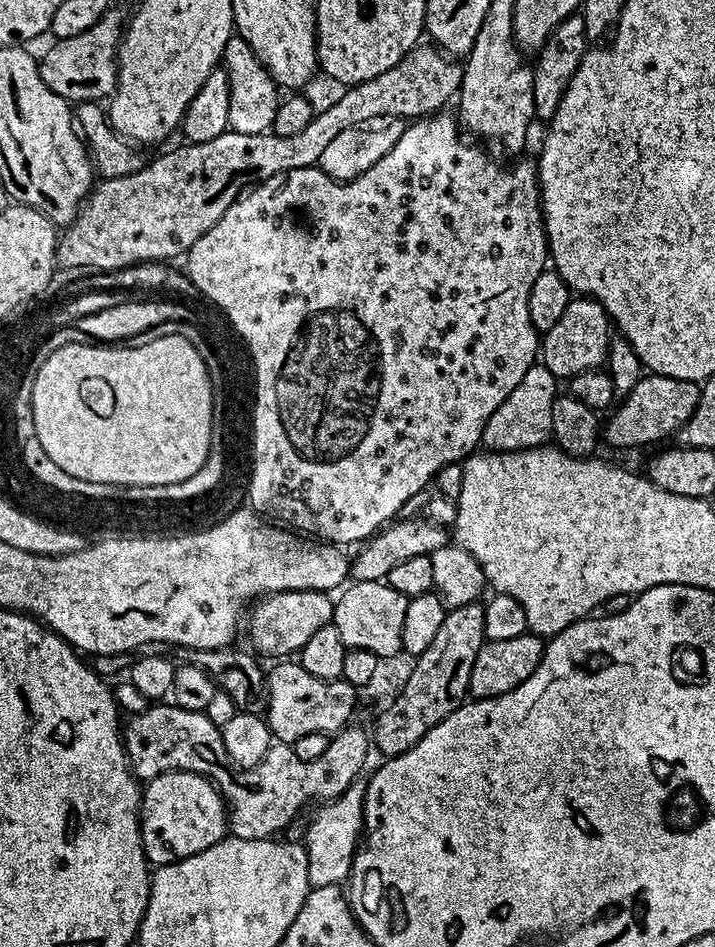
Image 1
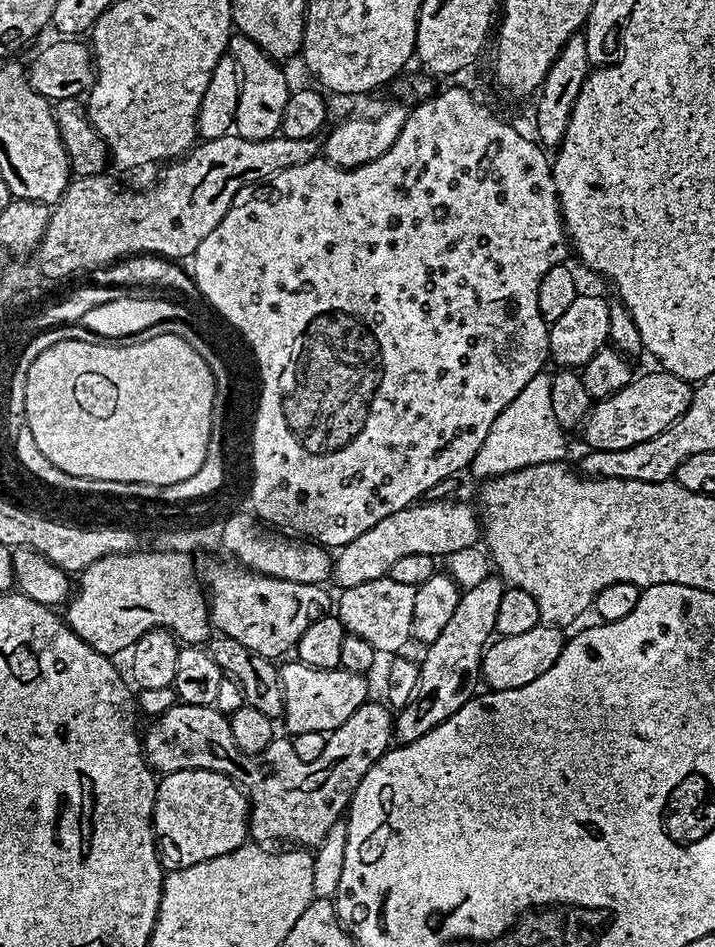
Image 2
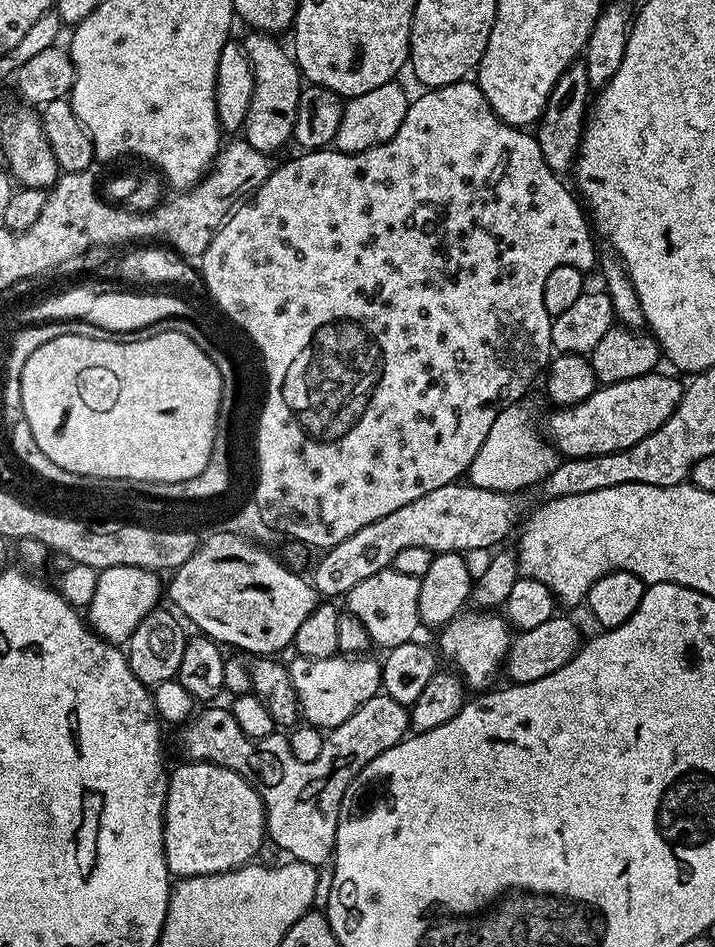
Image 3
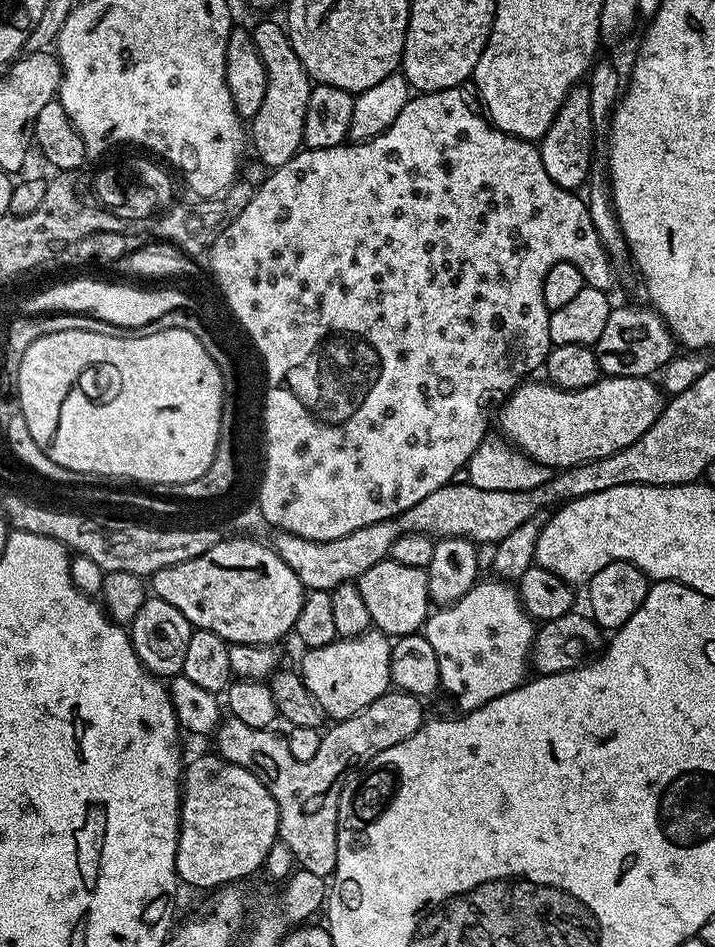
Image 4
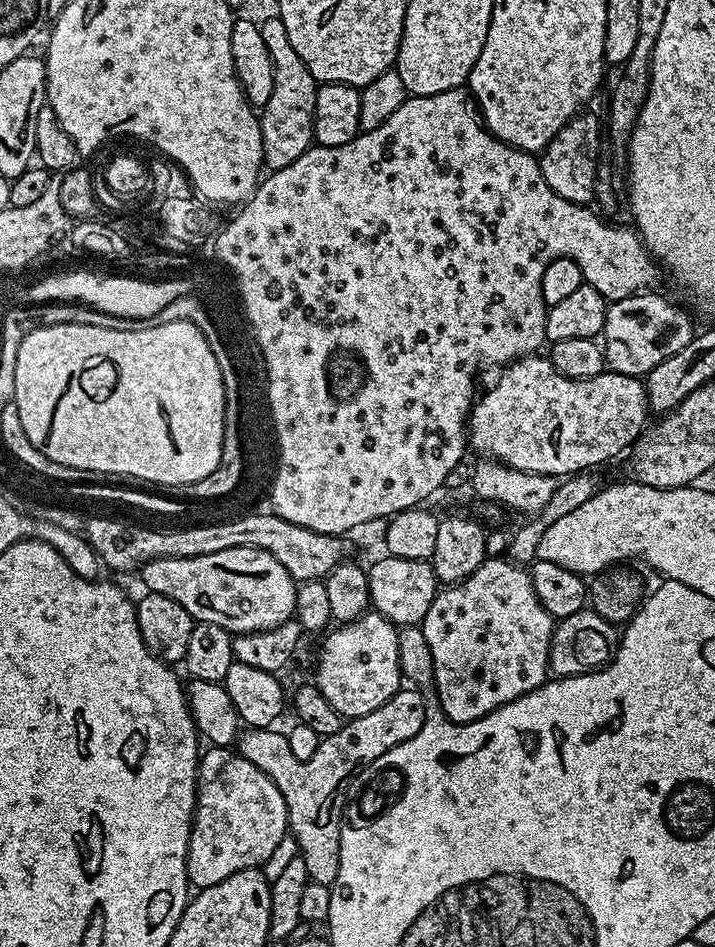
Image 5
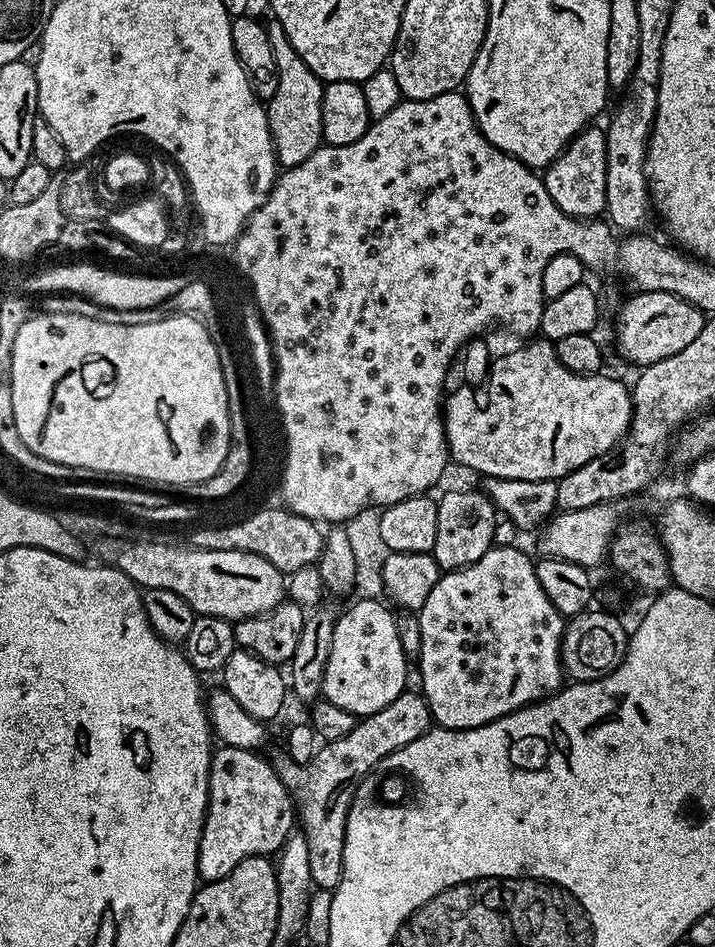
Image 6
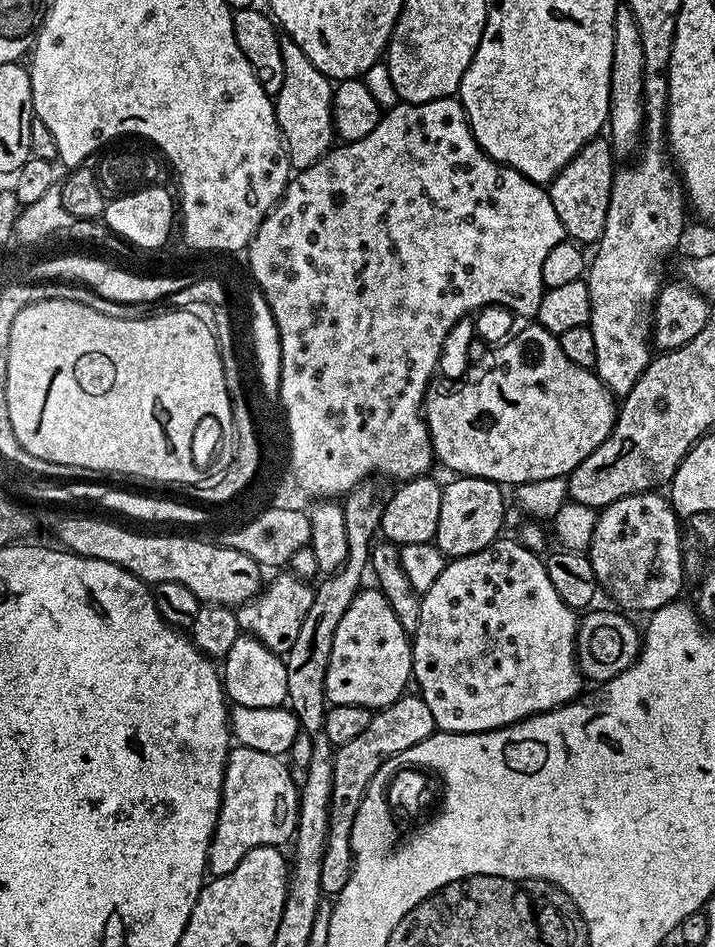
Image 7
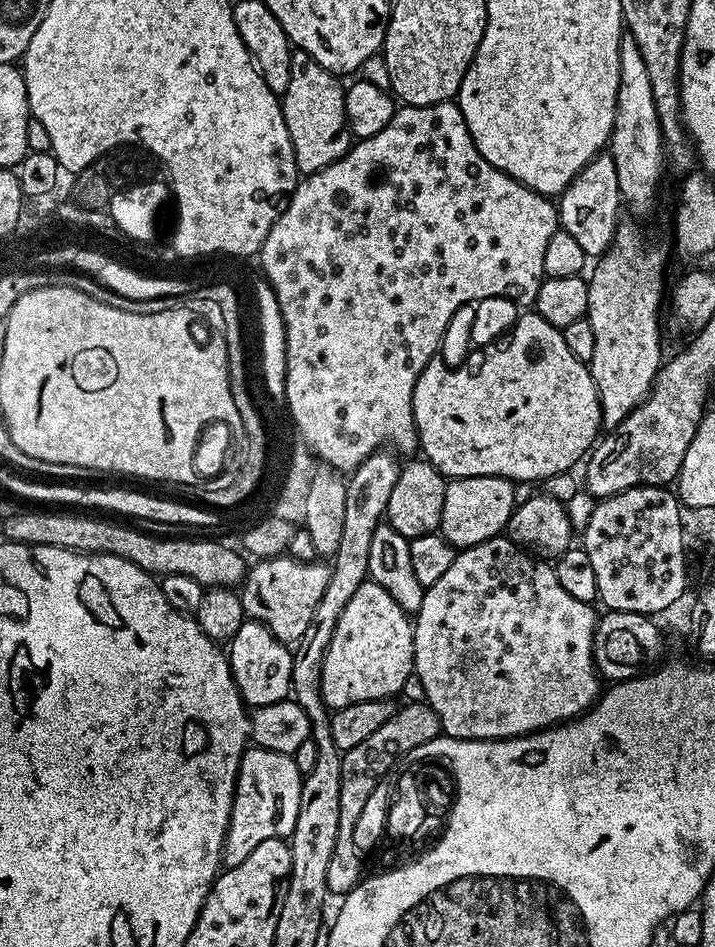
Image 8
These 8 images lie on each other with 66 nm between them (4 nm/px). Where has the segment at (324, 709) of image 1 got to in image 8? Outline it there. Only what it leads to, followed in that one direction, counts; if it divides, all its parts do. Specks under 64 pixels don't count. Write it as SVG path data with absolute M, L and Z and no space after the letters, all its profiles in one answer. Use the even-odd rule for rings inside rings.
M366 582L362 586L358 586L358 590L354 590L354 596L346 602L346 610L342 610L342 614L338 618L338 626L334 626L334 634L330 638L330 646L324 654L322 662L322 674L320 675L320 689L322 690L322 698L329 709L335 710L342 706L350 706L354 702L366 702L367 700L386 700L395 697L395 692L400 692L407 682L408 676L413 675L414 665L412 663L412 630L414 624L410 619L409 613L402 611L398 606L398 602L394 602L394 598L390 598L390 594L386 594L386 590L382 590L382 586Z

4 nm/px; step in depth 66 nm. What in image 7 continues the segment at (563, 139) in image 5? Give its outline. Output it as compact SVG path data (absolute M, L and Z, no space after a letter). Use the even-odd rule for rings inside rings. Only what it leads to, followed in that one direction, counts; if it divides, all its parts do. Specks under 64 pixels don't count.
M611 139L591 140L582 146L582 150L578 150L578 154L574 154L574 158L570 158L570 162L566 162L566 166L562 166L560 173L547 185L548 196L554 202L554 210L558 210L558 218L562 218L565 233L581 245L595 245L606 226L614 171L612 160L614 153Z

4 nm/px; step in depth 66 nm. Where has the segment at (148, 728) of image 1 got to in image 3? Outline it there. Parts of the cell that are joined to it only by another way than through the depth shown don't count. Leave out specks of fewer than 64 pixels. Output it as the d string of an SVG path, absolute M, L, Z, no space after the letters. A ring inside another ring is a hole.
M377 694L374 698L370 698L370 702L362 702L362 706L358 706L358 710L354 710L354 714L350 714L350 718L346 718L342 730L332 730L324 737L324 745L322 746L322 754L318 754L318 758L314 758L314 762L298 762L298 758L294 758L294 754L288 745L288 736L284 734L273 734L266 738L250 738L242 730L242 726L238 726L238 722L234 722L234 714L227 707L212 708L216 706L208 706L205 712L197 711L194 718L179 725L180 731L180 748L185 752L189 761L205 760L208 764L217 764L218 766L226 766L226 770L234 770L242 778L246 778L246 782L250 782L250 786L254 786L254 790L262 798L264 803L264 827L266 836L269 841L272 840L284 852L289 852L287 855L294 860L301 860L307 864L324 866L331 861L336 850L336 831L338 830L338 814L342 806L342 794L346 794L346 786L350 786L350 782L356 777L361 770L374 758L378 758L378 754L382 754L386 750L390 750L401 740L405 739L410 732L410 712L405 705L399 704L394 698L390 698L386 694Z

